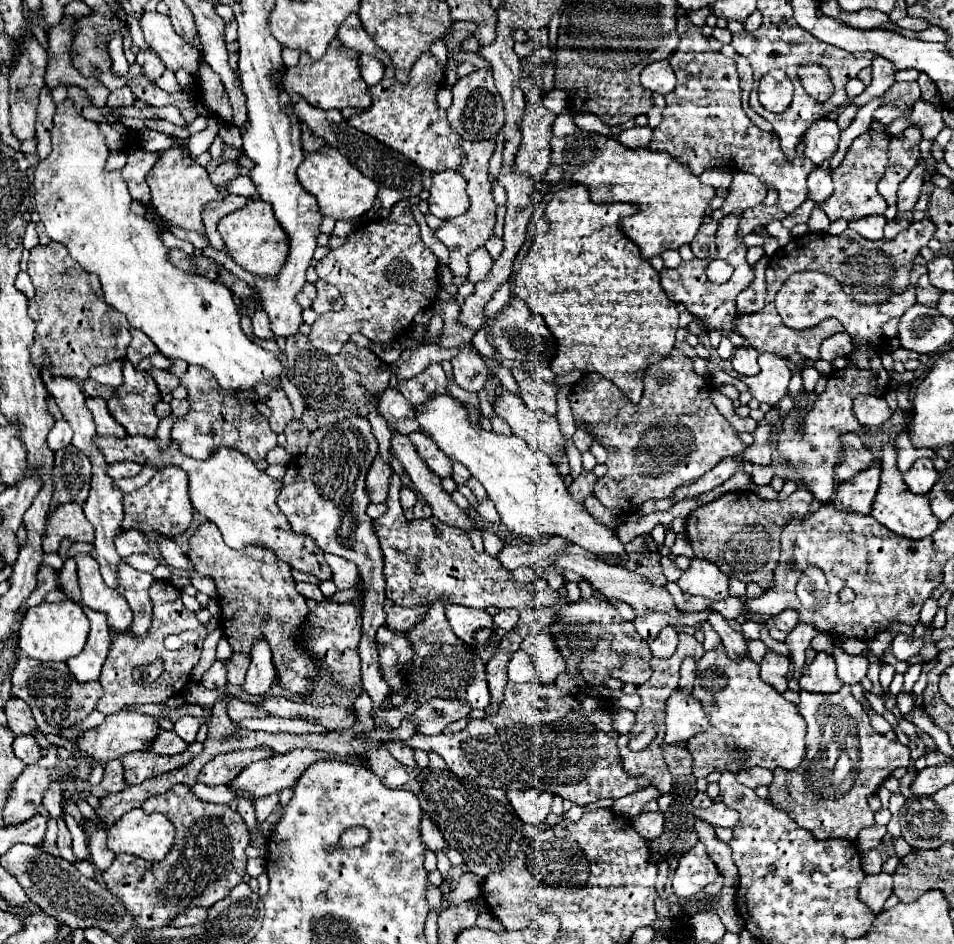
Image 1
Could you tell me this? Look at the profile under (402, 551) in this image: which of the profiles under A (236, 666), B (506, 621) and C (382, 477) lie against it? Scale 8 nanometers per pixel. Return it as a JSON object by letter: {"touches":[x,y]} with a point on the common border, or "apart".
{"A":"apart","B":{"touches":[512,607]},"C":{"touches":[388,487]}}

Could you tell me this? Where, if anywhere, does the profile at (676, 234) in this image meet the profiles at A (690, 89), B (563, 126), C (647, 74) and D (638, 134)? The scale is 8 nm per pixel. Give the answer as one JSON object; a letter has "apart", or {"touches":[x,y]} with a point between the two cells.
{"A":{"touches":[676,159]},"B":{"touches":[565,136]},"C":"apart","D":{"touches":[628,146]}}

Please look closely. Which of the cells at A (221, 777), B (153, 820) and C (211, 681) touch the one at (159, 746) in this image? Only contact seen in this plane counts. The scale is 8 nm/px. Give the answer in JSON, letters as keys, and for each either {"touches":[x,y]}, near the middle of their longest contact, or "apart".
{"A":"apart","B":"apart","C":"apart"}

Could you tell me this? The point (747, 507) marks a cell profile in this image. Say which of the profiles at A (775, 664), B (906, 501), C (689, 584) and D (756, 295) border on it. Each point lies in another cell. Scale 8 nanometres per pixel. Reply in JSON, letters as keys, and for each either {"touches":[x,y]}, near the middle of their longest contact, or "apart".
{"A":"apart","B":"apart","C":{"touches":[715,564]},"D":"apart"}

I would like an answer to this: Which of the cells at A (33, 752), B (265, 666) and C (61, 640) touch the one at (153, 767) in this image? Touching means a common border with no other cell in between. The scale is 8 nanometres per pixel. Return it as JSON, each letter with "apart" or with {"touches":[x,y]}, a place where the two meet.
{"A":"apart","B":"apart","C":"apart"}

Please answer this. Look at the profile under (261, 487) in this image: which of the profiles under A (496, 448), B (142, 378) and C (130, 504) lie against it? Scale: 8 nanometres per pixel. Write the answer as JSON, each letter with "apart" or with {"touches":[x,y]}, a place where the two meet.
{"A":"apart","B":{"touches":[141,435]},"C":{"touches":[187,478]}}

